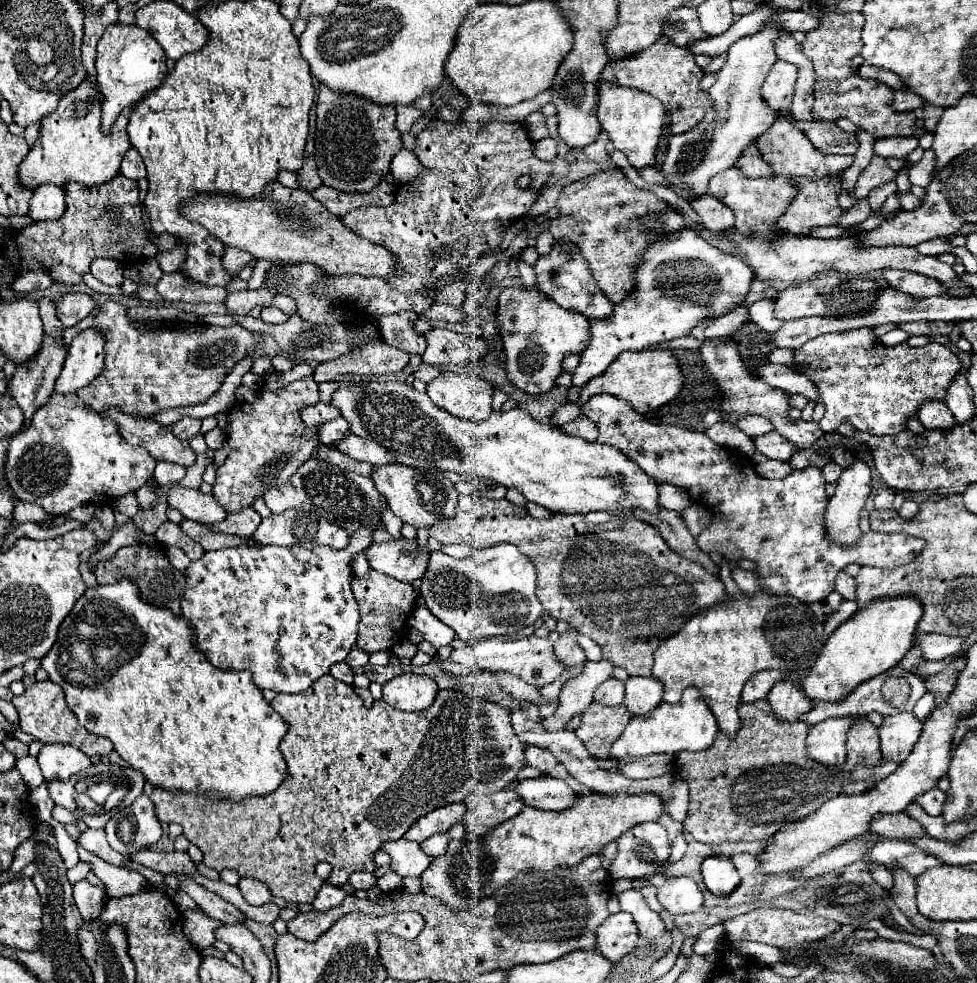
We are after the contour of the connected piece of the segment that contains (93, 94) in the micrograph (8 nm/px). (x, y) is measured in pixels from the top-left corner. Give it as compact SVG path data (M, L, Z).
M82 81L74 91L60 99L56 111L40 121L40 137L28 157L20 163L18 183L22 187L36 189L44 183L64 185L70 181L94 187L114 179L120 173L120 161L130 147L126 125L132 109L126 109L114 123L112 135L104 137L100 131L100 103L102 97L98 89L92 89L88 81Z

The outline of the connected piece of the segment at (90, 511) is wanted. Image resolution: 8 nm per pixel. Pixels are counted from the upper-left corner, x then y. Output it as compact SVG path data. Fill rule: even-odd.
M82 505L82 507L76 507L70 513L66 513L66 517L88 523L92 519L92 515L94 515L94 509L96 509L96 505Z

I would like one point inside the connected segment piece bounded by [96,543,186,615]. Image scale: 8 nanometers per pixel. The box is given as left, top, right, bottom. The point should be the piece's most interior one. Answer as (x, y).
(159, 582)

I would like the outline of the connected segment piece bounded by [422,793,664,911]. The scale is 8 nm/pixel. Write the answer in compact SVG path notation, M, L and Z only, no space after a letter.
M656 793L640 795L576 795L570 809L540 811L524 807L520 815L504 821L482 839L462 837L448 843L446 855L432 861L422 875L422 891L442 899L456 911L470 909L478 899L492 895L500 885L514 879L518 871L578 865L584 857L598 853L606 843L616 841L624 831L638 823L658 821L664 813L664 801Z

